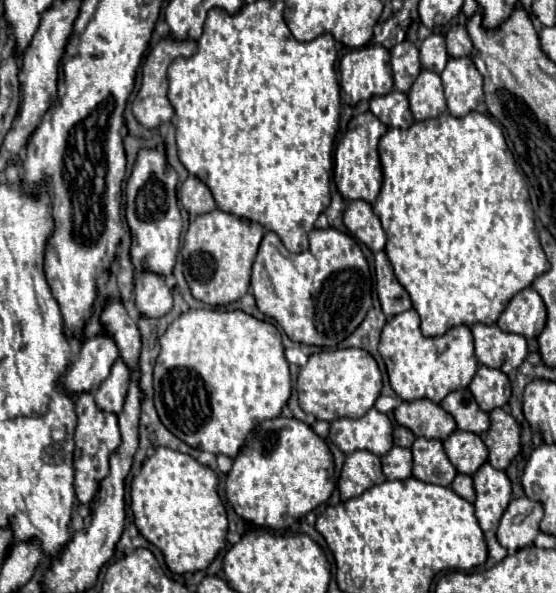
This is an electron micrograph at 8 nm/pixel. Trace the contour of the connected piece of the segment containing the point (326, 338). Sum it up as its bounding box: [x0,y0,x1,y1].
[251,228,371,348]

